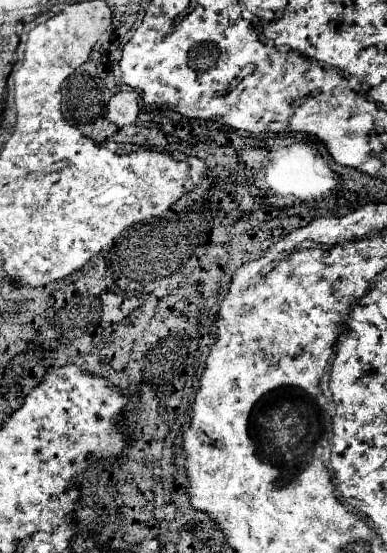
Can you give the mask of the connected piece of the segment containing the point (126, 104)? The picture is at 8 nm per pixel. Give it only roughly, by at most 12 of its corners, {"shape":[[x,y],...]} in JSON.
{"shape":[[120,91],[110,97],[106,117],[130,125],[138,117],[138,93]]}

